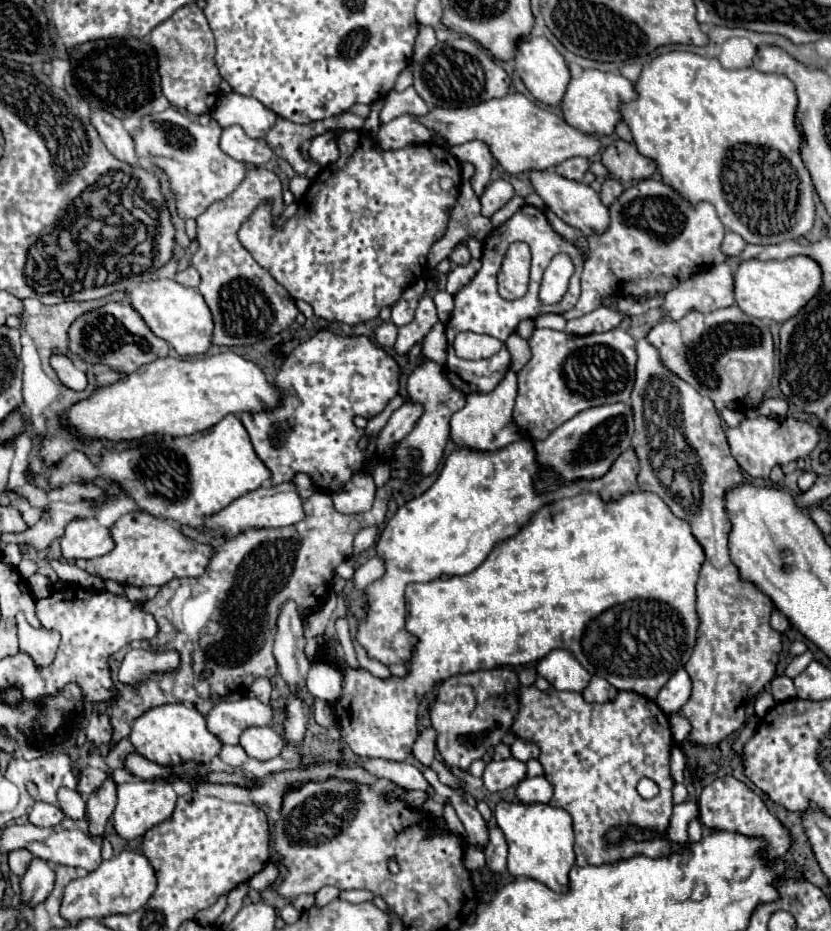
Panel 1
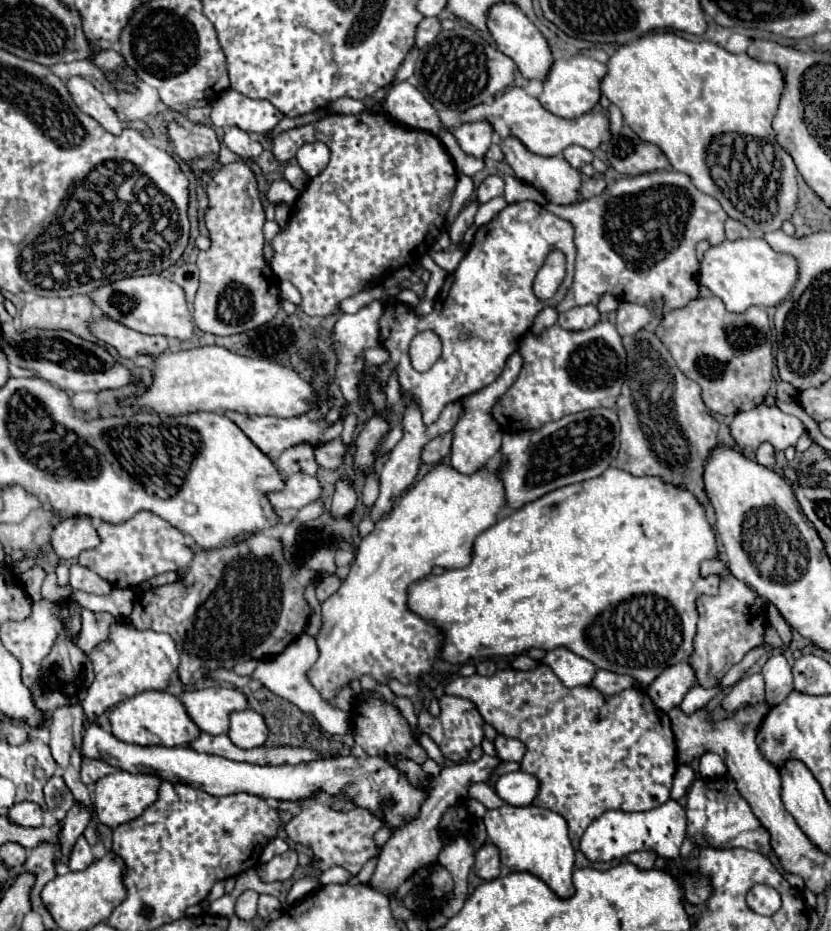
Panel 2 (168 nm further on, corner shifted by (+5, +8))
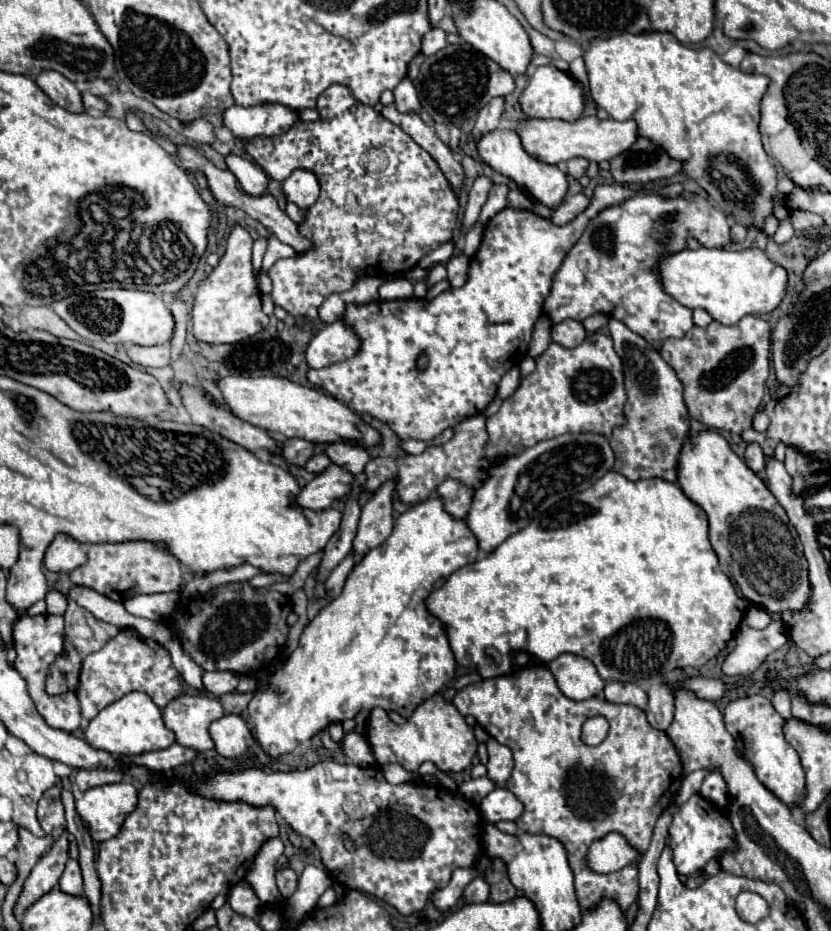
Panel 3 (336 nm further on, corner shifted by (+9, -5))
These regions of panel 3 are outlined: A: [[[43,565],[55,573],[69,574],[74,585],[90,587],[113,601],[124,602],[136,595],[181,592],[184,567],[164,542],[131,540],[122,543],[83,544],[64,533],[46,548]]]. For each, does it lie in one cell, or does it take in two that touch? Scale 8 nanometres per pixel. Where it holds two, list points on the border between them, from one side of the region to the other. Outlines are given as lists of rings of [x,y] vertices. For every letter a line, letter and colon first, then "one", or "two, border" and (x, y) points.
A: two, border (86, 545), (87, 559), (68, 573)

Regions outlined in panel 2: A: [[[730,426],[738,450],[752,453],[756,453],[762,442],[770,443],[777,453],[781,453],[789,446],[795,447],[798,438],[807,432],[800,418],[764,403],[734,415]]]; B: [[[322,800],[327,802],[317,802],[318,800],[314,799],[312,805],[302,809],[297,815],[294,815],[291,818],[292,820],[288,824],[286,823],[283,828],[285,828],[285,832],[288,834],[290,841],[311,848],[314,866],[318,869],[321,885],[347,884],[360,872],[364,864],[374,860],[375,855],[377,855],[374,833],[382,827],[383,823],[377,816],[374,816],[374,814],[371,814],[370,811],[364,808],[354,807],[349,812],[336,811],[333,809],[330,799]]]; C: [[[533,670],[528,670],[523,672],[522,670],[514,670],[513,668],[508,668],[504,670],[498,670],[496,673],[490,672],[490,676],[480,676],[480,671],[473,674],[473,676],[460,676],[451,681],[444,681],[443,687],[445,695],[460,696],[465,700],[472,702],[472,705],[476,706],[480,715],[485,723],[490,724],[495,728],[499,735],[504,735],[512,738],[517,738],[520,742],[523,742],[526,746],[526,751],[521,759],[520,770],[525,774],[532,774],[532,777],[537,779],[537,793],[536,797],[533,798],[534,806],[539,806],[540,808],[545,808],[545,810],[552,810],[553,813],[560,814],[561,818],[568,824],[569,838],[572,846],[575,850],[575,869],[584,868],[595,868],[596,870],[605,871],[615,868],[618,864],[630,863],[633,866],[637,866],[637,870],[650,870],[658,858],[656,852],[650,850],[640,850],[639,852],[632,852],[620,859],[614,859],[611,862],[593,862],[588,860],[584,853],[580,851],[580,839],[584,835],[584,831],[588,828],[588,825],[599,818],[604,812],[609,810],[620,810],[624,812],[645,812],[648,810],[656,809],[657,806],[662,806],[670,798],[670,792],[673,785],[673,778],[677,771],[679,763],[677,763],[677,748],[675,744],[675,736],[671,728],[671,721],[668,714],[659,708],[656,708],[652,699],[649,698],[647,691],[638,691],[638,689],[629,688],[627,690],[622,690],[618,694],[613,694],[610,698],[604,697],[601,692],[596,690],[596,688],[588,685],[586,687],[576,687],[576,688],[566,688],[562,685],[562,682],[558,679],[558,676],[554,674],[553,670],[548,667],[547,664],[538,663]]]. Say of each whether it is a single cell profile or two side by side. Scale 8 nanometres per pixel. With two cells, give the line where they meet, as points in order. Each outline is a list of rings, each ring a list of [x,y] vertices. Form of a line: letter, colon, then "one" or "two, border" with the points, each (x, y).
A: one
B: two, border (318, 872), (333, 865), (341, 865), (355, 874)
C: one

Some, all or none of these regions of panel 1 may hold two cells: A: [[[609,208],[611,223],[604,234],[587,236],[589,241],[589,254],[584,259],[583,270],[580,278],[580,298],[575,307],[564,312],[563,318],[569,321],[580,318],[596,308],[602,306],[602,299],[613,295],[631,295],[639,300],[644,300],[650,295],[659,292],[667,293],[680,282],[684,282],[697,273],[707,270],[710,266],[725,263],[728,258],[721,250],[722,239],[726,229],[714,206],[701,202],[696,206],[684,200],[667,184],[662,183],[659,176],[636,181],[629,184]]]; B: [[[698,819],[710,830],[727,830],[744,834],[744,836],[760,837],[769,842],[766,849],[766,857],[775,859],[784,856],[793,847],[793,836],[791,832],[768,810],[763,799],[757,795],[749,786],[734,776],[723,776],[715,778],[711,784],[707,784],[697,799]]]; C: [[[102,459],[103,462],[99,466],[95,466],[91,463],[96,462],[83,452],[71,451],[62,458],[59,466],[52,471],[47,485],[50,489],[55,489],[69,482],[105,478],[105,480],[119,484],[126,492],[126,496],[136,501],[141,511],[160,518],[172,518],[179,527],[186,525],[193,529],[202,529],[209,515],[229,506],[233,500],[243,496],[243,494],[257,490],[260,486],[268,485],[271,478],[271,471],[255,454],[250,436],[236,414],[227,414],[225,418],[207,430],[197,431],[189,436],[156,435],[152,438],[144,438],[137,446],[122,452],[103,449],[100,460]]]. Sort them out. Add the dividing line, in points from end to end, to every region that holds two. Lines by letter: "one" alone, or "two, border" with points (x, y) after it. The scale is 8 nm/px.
A: one
B: one
C: one

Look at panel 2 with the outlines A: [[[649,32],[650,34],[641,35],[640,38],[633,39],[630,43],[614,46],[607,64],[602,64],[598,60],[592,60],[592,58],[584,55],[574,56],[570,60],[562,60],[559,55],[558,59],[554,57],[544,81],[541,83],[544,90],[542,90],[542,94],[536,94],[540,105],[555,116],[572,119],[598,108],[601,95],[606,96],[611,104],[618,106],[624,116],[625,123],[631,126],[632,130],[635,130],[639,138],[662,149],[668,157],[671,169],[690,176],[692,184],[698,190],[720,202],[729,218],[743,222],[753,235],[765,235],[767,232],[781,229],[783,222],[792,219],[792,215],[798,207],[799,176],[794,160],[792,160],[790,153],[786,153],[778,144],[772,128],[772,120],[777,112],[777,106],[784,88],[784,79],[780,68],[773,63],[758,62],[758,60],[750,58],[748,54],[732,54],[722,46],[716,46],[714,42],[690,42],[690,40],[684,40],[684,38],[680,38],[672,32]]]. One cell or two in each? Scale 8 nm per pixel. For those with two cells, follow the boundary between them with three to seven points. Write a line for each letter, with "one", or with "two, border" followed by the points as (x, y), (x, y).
A: two, border (605, 64), (604, 73), (599, 79), (601, 94)

